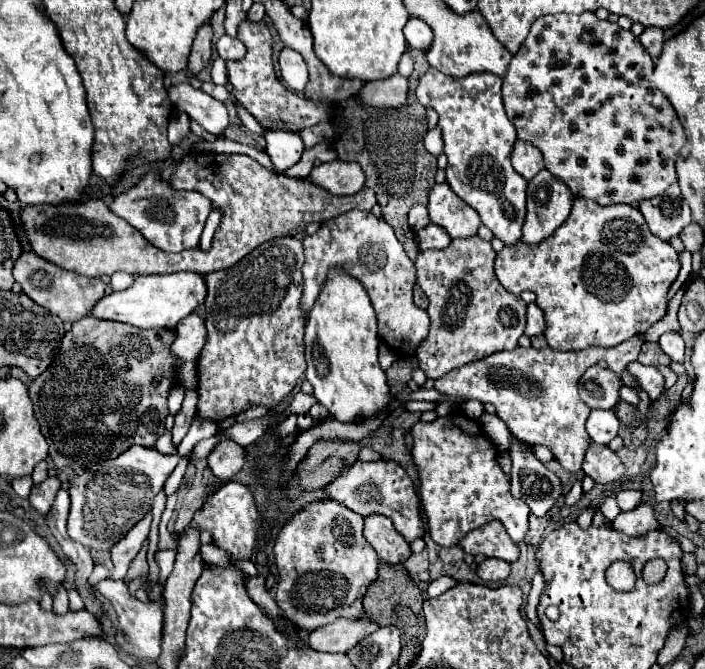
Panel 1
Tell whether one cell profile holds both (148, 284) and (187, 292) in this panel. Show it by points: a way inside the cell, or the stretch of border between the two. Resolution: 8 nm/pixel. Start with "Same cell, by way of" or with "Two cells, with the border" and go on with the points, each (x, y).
Same cell, by way of (168, 287)

